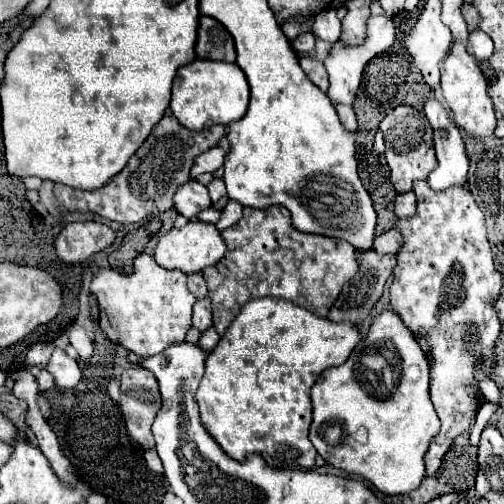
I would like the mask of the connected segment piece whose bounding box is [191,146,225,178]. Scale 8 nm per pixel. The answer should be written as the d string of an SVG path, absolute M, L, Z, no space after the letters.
M215 146L203 154L199 154L199 158L195 158L195 164L191 168L191 178L203 174L203 172L215 172L217 168L223 166L223 158L225 158L225 150Z

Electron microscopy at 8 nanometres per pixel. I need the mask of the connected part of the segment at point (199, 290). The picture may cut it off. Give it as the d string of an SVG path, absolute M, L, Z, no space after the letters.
M191 274L191 276L187 278L187 288L193 292L193 296L195 296L197 300L207 296L207 286L205 286L205 280L203 280L203 274Z

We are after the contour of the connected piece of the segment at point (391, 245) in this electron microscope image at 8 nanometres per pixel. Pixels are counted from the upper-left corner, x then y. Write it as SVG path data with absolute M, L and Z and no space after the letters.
M391 228L375 238L373 250L377 250L377 254L397 254L401 246L403 246L401 232L397 228Z

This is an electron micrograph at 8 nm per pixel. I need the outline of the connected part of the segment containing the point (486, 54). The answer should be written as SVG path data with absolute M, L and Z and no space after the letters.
M473 30L469 34L469 42L467 42L467 52L473 54L479 62L489 60L491 52L493 52L493 40L483 32L483 30Z

